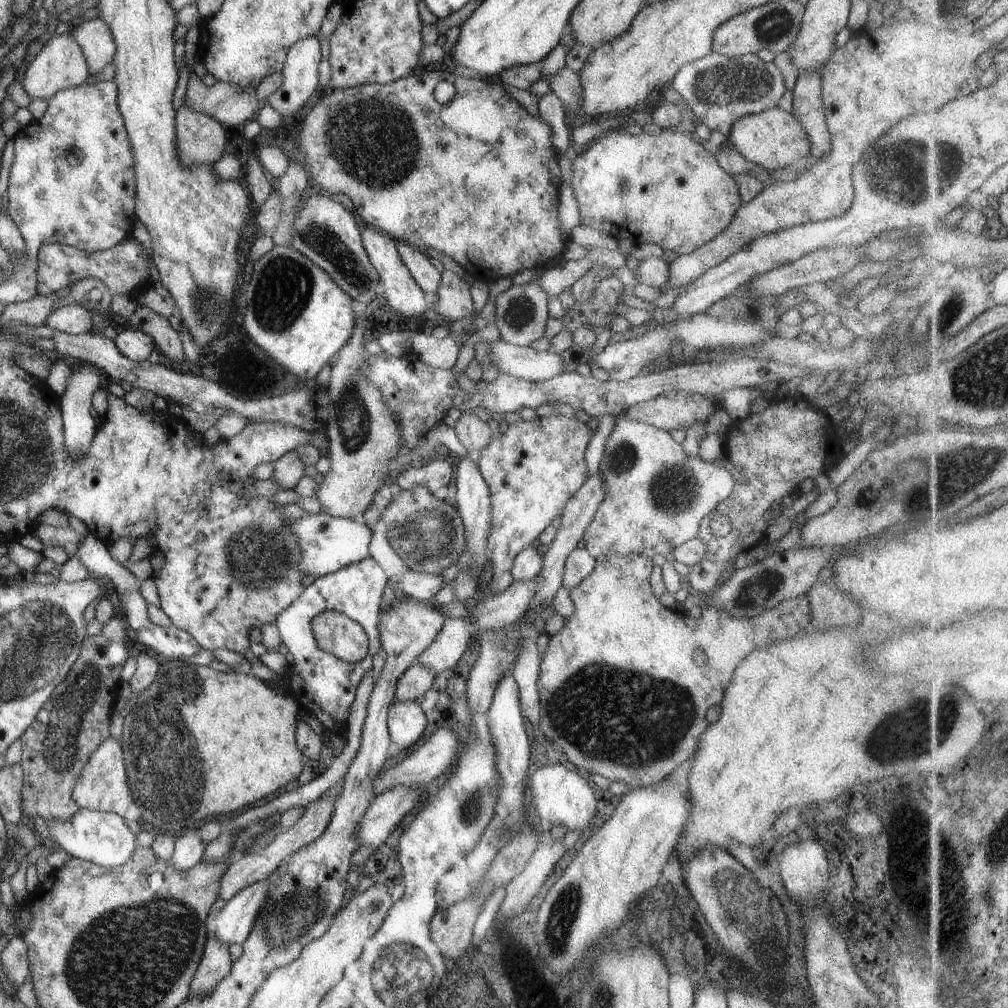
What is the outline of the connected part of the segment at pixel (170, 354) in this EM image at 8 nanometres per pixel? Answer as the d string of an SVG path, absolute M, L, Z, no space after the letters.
M139 306L128 319L128 324L136 330L141 330L151 336L155 342L155 348L172 362L184 362L184 350L179 332L170 326L167 318Z

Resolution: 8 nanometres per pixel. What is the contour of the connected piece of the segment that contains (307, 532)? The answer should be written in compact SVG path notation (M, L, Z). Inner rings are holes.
M309 514L290 524L290 530L296 534L302 558L300 558L300 572L306 576L324 576L336 572L352 562L370 557L368 547L372 540L373 526L361 519L340 518L322 514Z

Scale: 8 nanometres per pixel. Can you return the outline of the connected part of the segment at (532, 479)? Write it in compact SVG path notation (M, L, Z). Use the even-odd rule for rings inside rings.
M562 414L536 417L531 422L518 420L516 424L508 426L506 432L494 432L492 442L477 455L479 469L488 483L492 502L492 520L490 534L486 540L488 558L493 562L493 579L487 586L490 596L504 592L513 583L512 567L517 554L524 548L537 545L540 533L564 514L568 500L580 490L580 486L588 478L588 464L584 460L586 448L590 444L594 430L585 422L577 418L568 418Z

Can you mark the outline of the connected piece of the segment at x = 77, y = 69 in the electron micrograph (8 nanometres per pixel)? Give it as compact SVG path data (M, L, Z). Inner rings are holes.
M50 32L45 45L26 68L23 87L32 98L44 98L49 101L56 92L84 83L89 75L89 64L82 47L74 40L71 33L60 35Z

